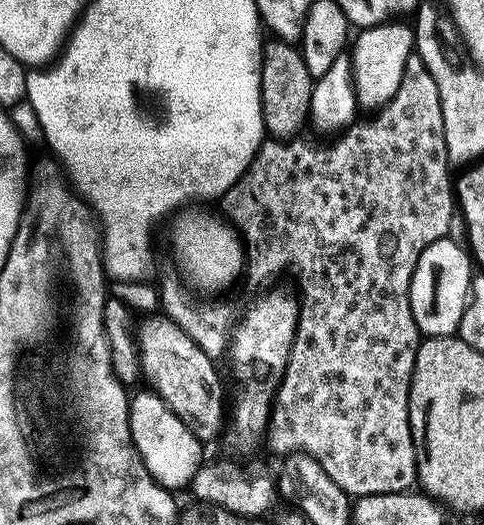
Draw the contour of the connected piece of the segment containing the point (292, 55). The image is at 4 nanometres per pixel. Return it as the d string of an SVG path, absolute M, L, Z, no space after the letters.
M272 39L264 45L264 59L260 62L260 106L264 131L269 138L291 141L303 125L309 124L313 84L314 78L295 44Z

